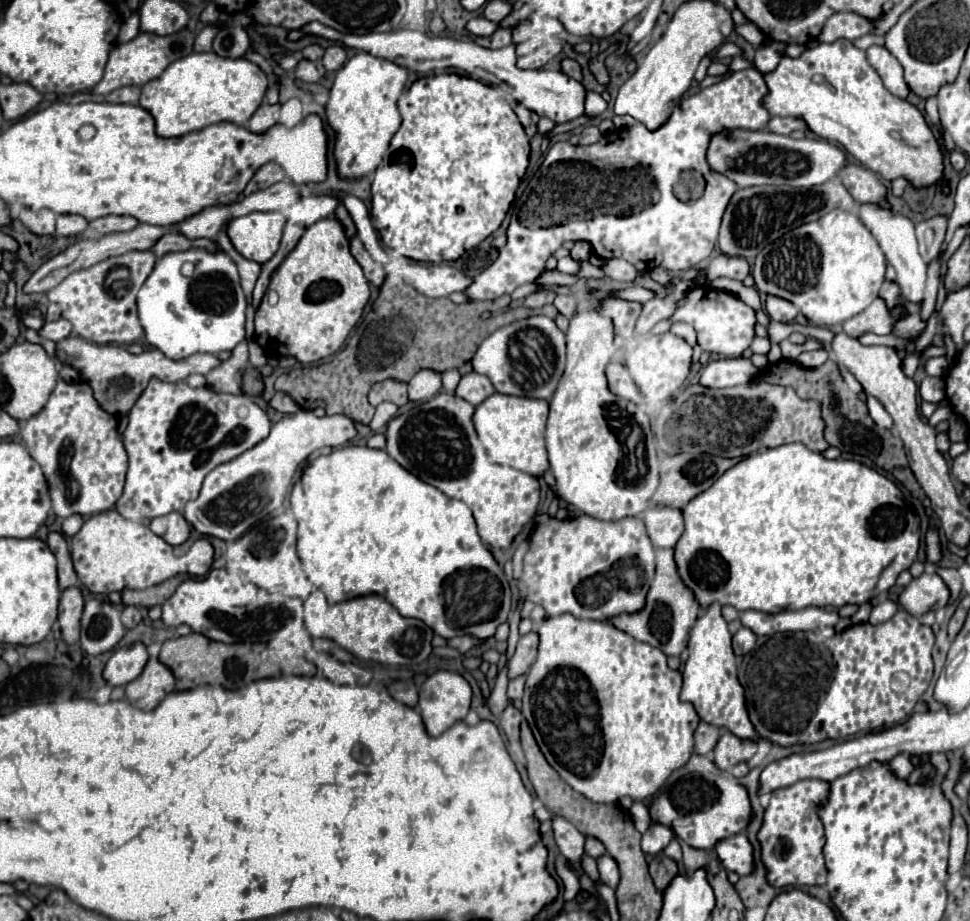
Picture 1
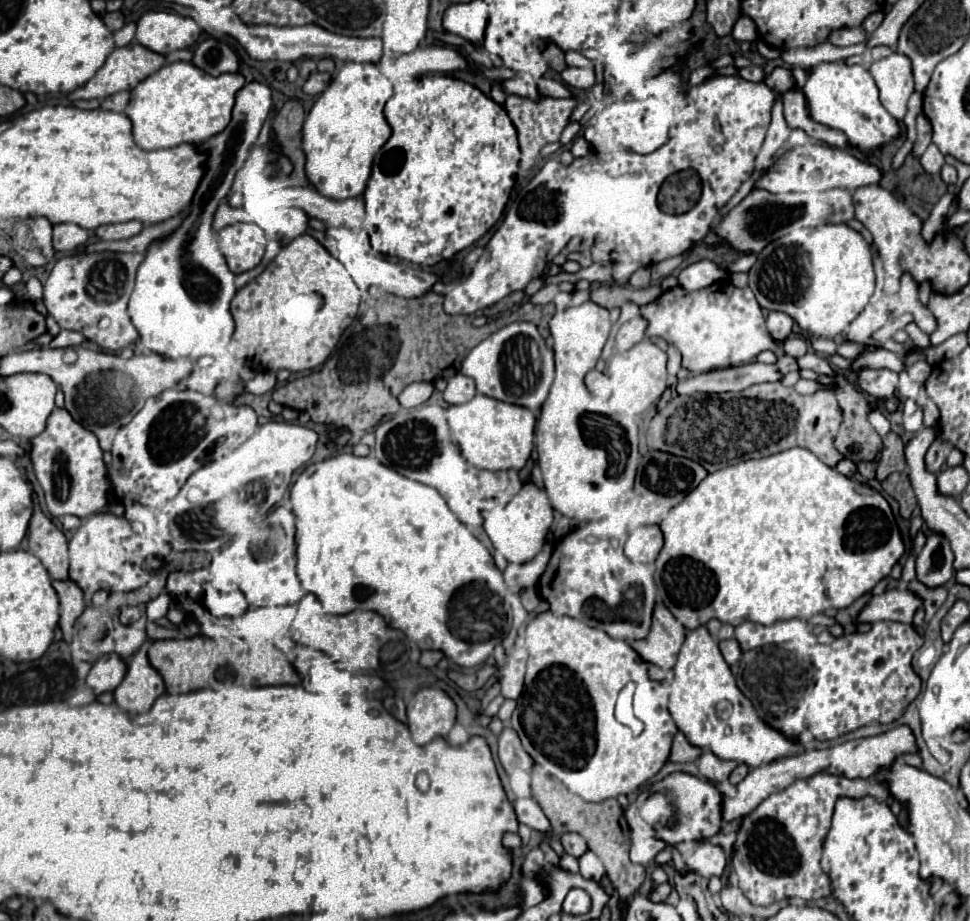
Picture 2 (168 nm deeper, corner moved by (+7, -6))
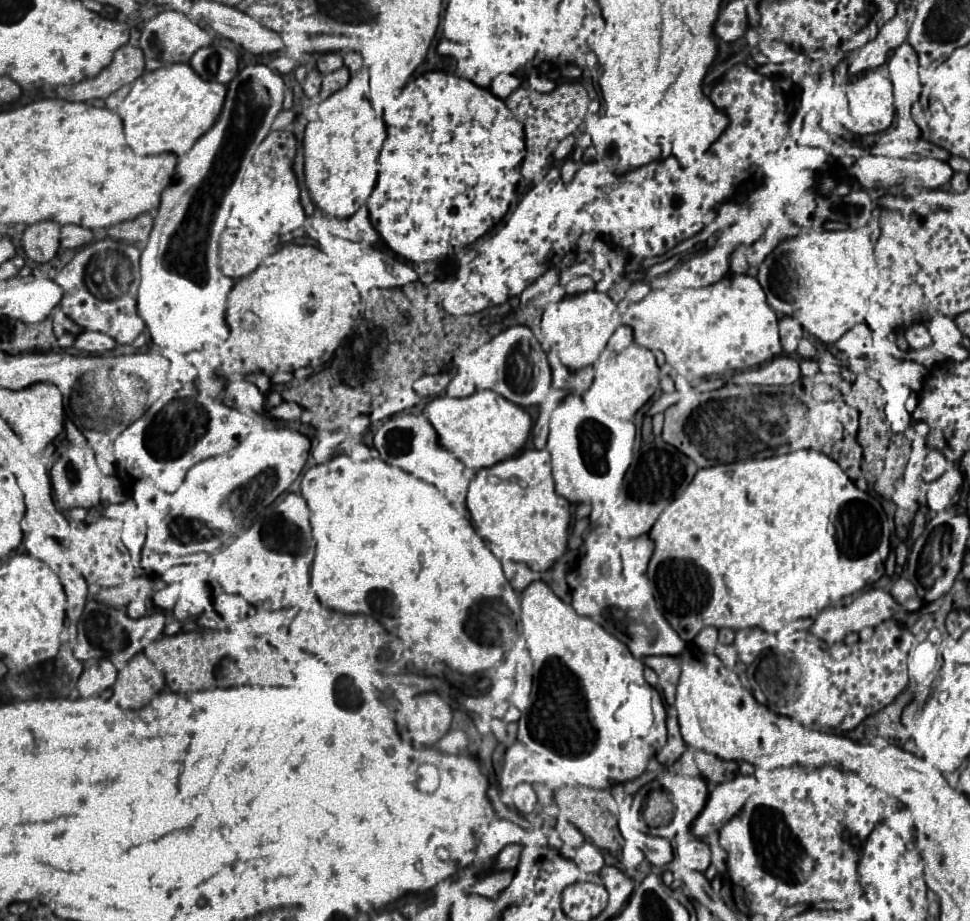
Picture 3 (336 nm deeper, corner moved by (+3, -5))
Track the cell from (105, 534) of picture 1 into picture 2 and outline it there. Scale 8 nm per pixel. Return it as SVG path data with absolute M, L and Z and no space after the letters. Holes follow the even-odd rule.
M98 512L82 520L80 528L70 536L70 572L68 576L82 586L86 594L94 594L96 590L110 592L130 592L144 586L152 574L142 568L144 558L154 552L160 556L168 556L168 548L162 542L154 542L148 538L140 538L132 532L130 522L122 516L110 512Z

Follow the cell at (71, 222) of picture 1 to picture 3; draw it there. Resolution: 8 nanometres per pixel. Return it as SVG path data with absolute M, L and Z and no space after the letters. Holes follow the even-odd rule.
M62 225L60 227L60 247L64 249L78 249L94 241L94 231L84 229L80 225Z

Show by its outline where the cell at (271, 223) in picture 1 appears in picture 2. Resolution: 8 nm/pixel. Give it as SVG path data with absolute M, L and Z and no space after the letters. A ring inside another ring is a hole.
M232 224L218 232L218 244L222 242L222 254L228 268L234 274L242 274L260 264L266 236L256 224Z

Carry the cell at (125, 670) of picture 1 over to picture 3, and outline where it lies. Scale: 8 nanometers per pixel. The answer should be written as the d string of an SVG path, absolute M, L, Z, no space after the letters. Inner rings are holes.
M100 659L96 665L88 667L82 673L78 681L80 697L94 697L100 691L110 689L116 679L118 679L118 669L114 667L114 663L110 659Z

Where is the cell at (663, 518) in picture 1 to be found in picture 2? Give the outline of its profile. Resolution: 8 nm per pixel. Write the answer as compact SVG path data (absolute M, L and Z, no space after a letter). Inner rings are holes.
M644 526L636 528L630 532L626 544L624 544L624 554L630 562L638 564L652 564L664 544L662 532L658 526Z

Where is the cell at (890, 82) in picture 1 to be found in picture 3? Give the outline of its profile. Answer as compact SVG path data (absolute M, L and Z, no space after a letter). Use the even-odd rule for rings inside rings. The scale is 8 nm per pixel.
M902 43L888 59L888 73L894 87L896 117L910 117L912 103L918 101L922 83L918 79L918 55L908 43Z

